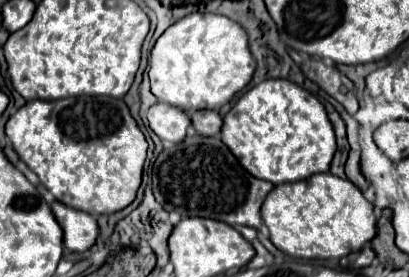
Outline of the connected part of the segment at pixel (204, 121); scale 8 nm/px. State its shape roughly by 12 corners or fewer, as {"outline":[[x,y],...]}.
{"outline":[[218,111],[192,113],[198,135],[220,135],[222,117]]}

